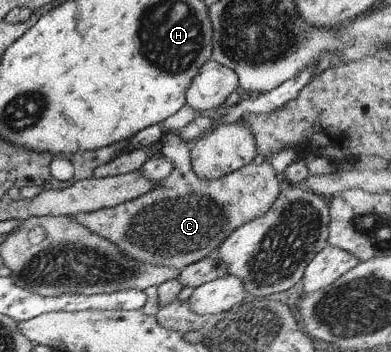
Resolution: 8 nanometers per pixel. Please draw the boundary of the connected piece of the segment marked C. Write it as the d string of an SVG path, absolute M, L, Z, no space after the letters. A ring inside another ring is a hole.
M168 133L162 137L163 147L161 156L174 161L174 169L162 182L159 182L150 193L142 195L135 200L126 201L115 207L92 211L91 213L78 213L74 219L88 227L92 233L108 239L116 245L126 257L158 267L170 267L182 270L188 265L197 263L206 257L212 256L221 243L242 225L264 216L271 209L274 201L280 196L283 184L278 181L277 172L272 165L259 160L238 169L218 179L202 179L194 173L191 167L189 151L191 146L184 143L179 135Z

